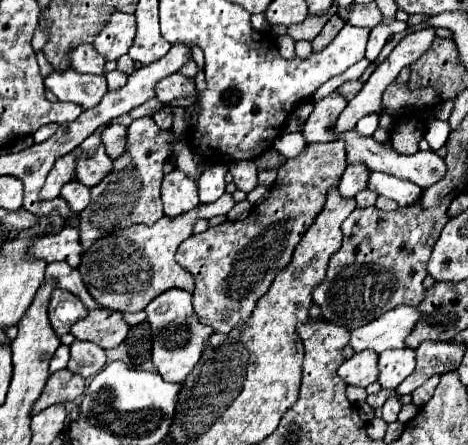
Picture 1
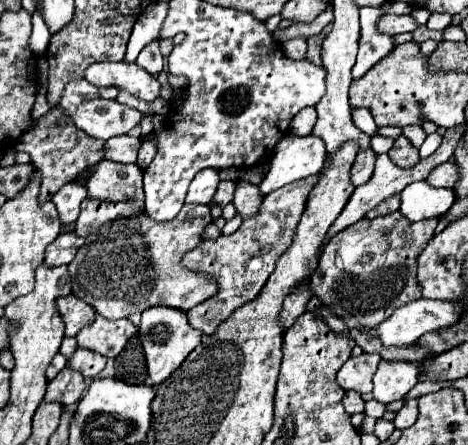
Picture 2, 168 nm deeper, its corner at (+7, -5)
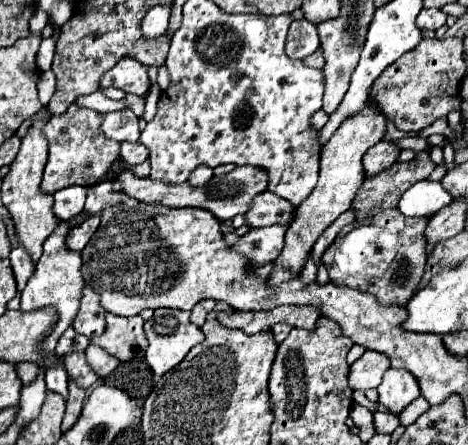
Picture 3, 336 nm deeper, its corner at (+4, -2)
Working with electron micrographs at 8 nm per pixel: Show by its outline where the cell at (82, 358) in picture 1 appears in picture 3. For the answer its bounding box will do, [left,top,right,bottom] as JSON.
[86,346,118,378]

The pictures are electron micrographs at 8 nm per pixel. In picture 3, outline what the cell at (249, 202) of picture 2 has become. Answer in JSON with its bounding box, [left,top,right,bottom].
[244,190,294,228]

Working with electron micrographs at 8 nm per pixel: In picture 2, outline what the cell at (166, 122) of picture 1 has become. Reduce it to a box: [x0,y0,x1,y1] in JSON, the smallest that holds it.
[137,141,157,171]

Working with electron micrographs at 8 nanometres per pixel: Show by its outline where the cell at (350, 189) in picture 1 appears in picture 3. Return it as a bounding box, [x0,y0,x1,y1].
[362,140,400,178]

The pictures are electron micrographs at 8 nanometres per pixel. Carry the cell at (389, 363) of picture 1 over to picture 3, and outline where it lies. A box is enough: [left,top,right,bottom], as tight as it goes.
[378,368,420,414]

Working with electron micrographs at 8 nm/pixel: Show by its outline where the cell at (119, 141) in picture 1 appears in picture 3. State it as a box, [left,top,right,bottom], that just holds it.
[120,142,148,166]

